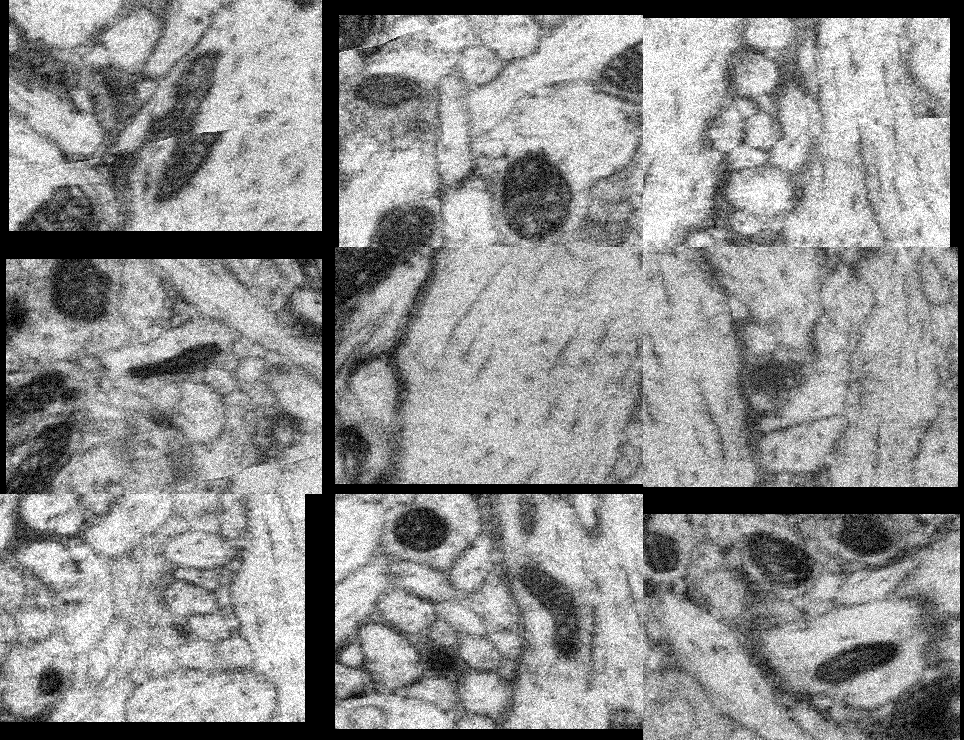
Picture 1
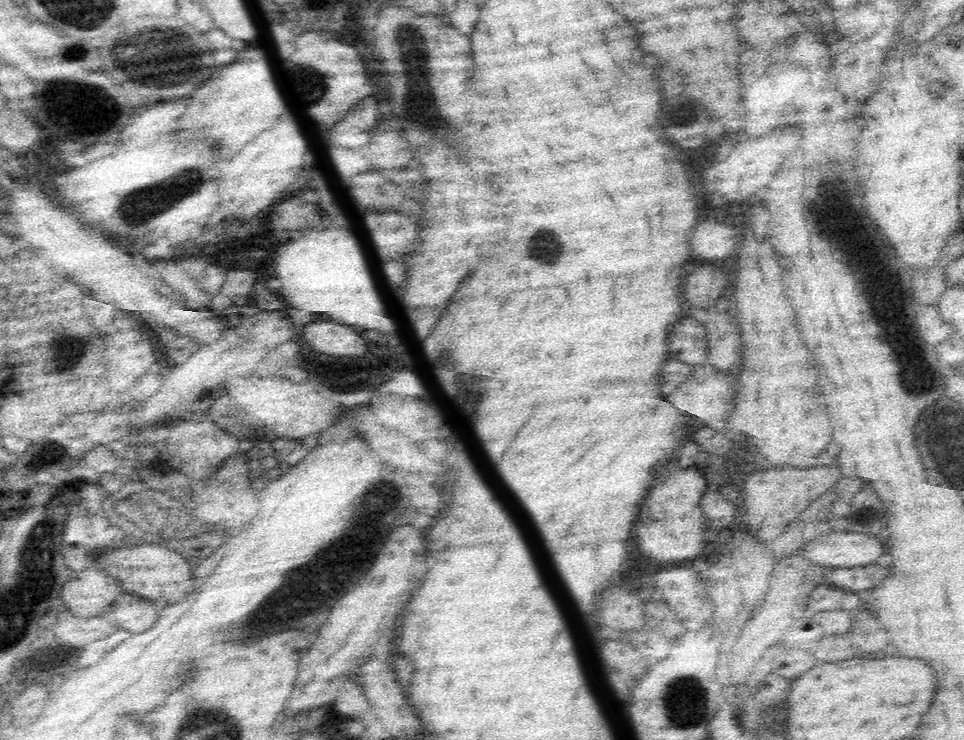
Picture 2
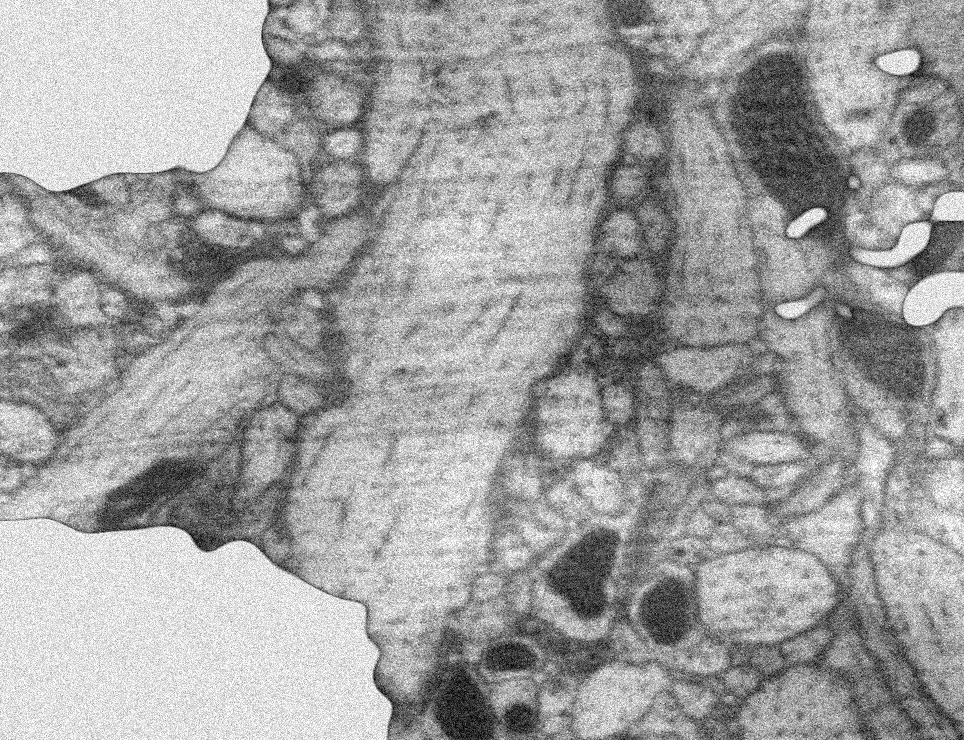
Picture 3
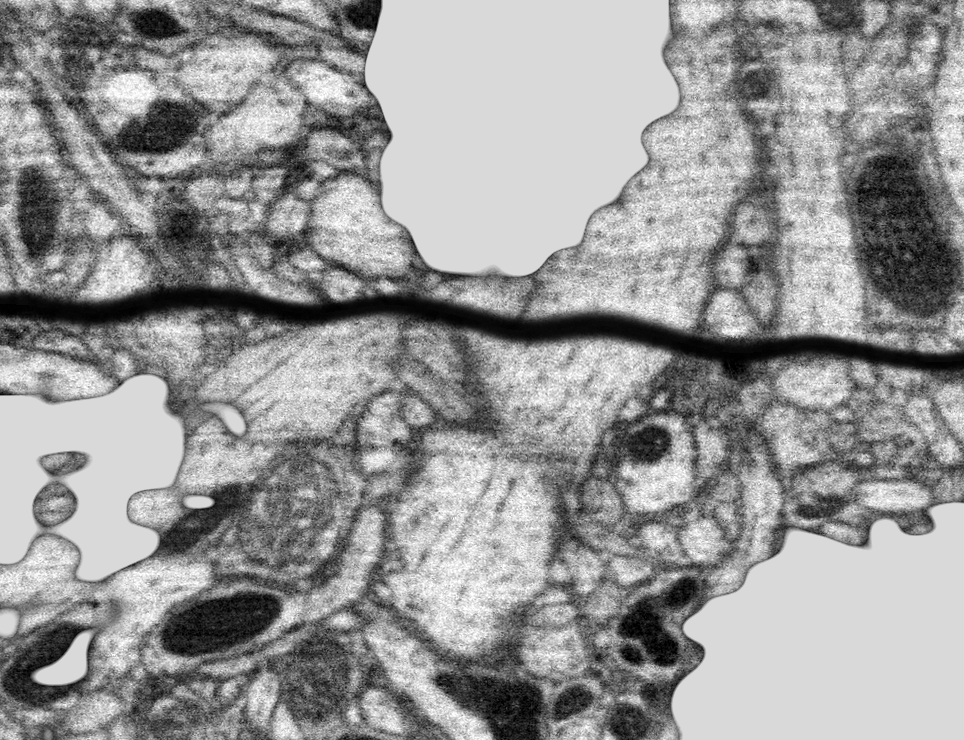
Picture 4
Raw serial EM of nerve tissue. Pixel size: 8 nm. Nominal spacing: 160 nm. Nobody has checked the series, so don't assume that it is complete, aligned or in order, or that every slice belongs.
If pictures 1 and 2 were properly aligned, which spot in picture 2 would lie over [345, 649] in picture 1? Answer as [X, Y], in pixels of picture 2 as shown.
[288, 191]

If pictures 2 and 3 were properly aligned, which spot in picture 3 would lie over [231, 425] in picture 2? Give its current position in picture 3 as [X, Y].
[110, 298]

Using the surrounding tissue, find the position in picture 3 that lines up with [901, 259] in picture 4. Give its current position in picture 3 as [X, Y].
[788, 169]

